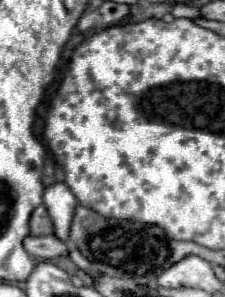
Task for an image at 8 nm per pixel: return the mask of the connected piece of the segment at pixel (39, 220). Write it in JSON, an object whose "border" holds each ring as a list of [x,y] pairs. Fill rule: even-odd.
{"border":[[[43,205],[35,207],[35,211],[31,213],[31,219],[29,219],[29,229],[31,229],[31,235],[51,235],[51,219],[47,215],[47,209]]]}

